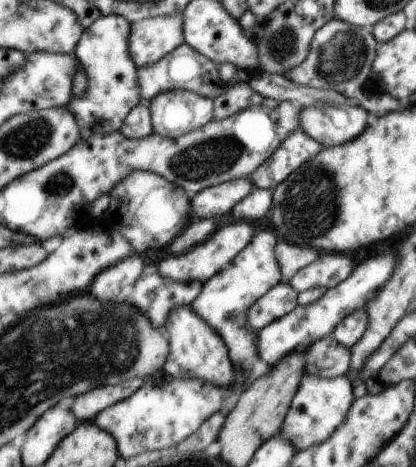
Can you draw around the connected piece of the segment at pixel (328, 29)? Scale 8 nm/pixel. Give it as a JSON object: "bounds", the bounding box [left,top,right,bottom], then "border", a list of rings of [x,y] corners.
{"bounds":[282,17,400,117],"border":[[[333,17],[313,33],[304,61],[285,71],[282,76],[288,81],[292,81],[294,85],[332,89],[332,91],[343,95],[344,98],[354,97],[363,103],[367,112],[380,117],[380,115],[400,109],[400,103],[391,95],[380,93],[378,97],[371,96],[362,90],[365,81],[371,77],[371,65],[377,46],[378,43],[373,38],[370,27],[353,26]]]}

